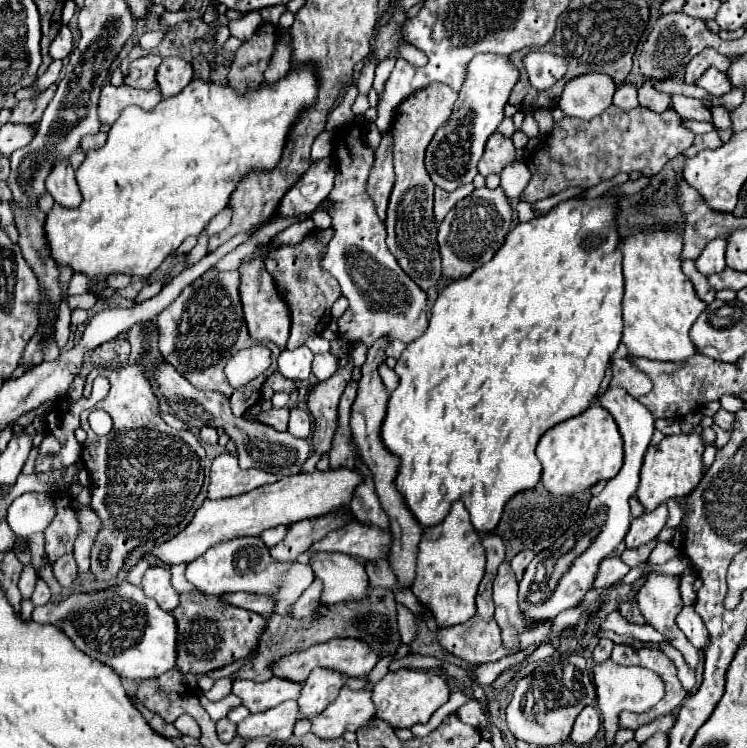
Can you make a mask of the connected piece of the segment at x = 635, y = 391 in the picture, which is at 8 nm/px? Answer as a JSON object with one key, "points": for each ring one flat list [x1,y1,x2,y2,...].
{"points":[[618,358,612,362,612,386,622,386,628,394,632,394,634,398,644,396,652,390,650,378,644,376,632,362,630,358]]}

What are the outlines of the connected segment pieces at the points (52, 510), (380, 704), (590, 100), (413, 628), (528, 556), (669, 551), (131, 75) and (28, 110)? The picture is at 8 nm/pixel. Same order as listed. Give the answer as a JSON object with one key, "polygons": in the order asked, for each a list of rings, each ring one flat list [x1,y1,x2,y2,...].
{"polygons":[[[26,492,18,496,8,508,8,526,20,538,30,538,44,532,56,516,56,504,50,494]],[[406,670,388,672,372,690,372,700,376,704,376,716,390,722,394,728,410,728,418,722,428,722,430,716,446,704,450,698,450,686,444,678,430,670]],[[582,74,564,86,558,106,566,116,592,120,612,104,614,92,616,84,608,74]],[[398,604,398,628,400,628,400,638,402,638,402,644,412,644,418,636,418,624,416,624,416,618,414,614]],[[522,550,522,552,518,552,514,558,512,558,512,568,514,568,514,574,516,574,516,578,520,580,522,576,524,576,524,570,526,570,526,566,530,564,530,560,534,558,536,554,534,554,534,550]],[[658,541,656,547,650,554,649,560,653,564,663,564,679,555,680,550,669,543]],[[146,56,146,58,138,58,128,66,128,74,126,74,126,84,132,88,144,88,144,90,152,90,158,88,156,82,156,68,160,66,162,58,160,56]],[[48,90,44,94,38,94,32,100,22,100,14,106,12,112,12,120,10,122,26,122,26,124,36,124,42,120,42,114,48,106,48,102,52,100,54,94,48,94]]]}

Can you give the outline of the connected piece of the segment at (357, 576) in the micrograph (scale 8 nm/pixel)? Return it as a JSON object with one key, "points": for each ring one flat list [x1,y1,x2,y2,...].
{"points":[[314,554,314,558,310,558,310,566,316,578,324,584,324,604,338,604,366,596,368,576,364,562,350,558,348,554]]}

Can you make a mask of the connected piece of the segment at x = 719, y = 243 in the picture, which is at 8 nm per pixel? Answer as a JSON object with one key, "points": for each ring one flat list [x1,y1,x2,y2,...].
{"points":[[714,238,712,242,706,244,706,248,702,250,700,258,696,260,696,268,704,274,716,274,722,272,726,268,726,240,724,238]]}

